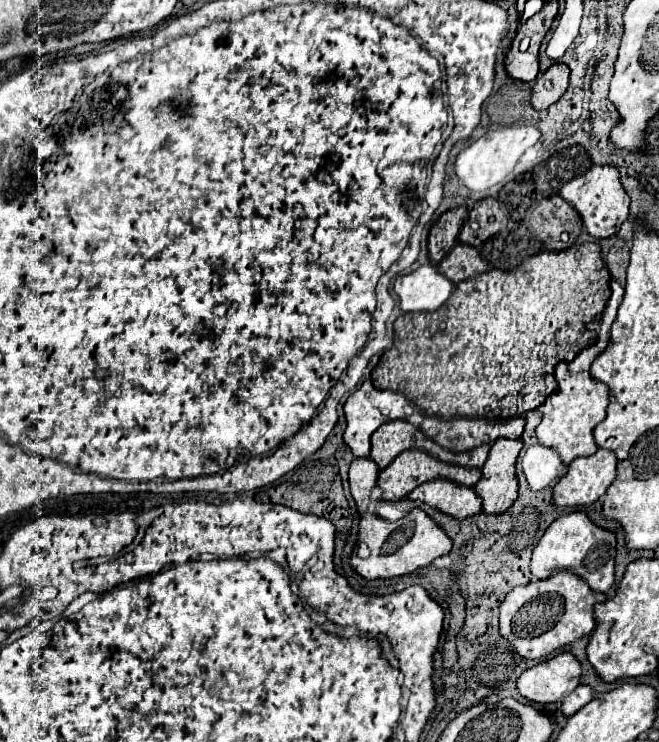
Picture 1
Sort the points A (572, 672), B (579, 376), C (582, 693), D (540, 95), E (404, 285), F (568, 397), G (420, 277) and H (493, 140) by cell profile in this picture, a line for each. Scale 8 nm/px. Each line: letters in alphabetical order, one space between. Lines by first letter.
A
B F
C
D
E G
H

